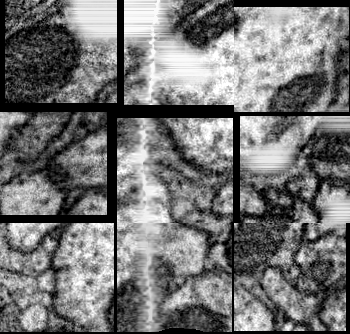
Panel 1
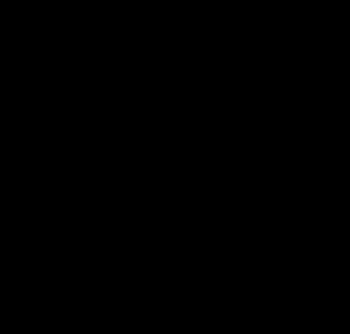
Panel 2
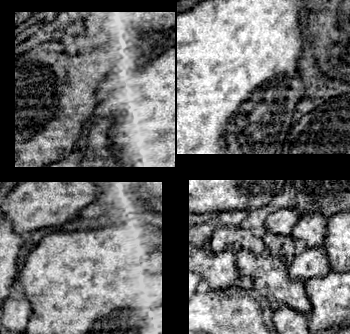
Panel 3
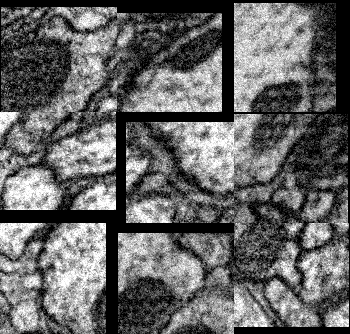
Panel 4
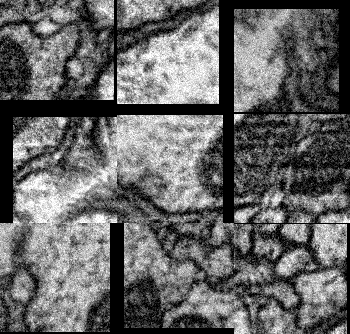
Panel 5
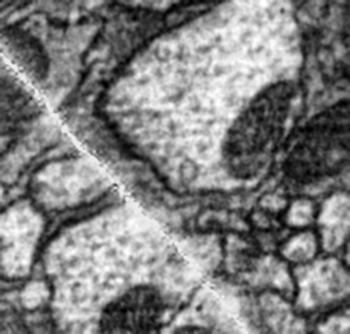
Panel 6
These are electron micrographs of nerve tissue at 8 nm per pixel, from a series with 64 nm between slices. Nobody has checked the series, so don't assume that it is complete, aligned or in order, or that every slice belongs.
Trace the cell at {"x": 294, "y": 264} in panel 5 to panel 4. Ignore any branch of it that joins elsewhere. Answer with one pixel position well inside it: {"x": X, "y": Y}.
{"x": 319, "y": 232}

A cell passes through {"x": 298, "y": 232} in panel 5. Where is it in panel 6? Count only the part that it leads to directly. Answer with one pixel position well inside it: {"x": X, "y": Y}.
{"x": 301, "y": 212}

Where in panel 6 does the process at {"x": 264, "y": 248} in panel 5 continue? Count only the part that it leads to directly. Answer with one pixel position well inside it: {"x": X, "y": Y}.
{"x": 262, "y": 222}

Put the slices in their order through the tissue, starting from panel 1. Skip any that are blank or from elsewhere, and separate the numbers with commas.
1, 4, 6, 3, 5

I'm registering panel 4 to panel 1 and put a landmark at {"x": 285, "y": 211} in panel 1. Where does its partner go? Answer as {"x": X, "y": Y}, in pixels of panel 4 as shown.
{"x": 276, "y": 217}

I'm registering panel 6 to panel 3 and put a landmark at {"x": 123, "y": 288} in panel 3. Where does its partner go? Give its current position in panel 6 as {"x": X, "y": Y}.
{"x": 137, "y": 273}

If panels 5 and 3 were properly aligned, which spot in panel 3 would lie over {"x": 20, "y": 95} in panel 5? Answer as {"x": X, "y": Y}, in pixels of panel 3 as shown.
{"x": 44, "y": 121}

